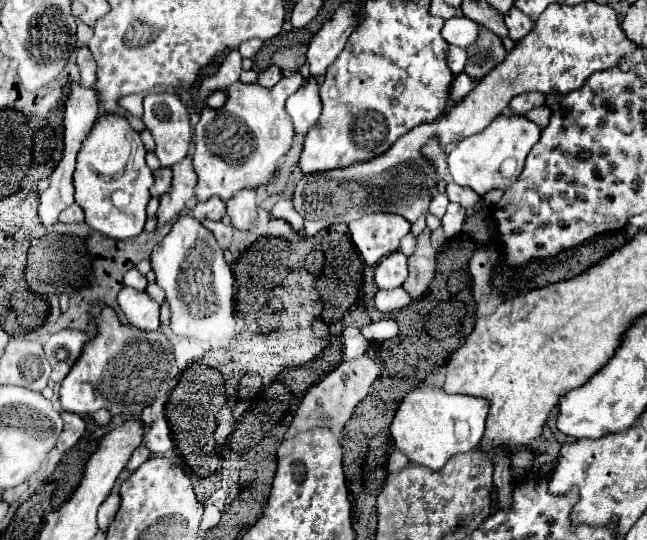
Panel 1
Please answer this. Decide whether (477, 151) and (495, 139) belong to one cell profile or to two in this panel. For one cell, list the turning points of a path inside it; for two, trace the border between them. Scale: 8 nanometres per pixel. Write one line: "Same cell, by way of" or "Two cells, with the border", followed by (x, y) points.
Same cell, by way of (486, 148)

